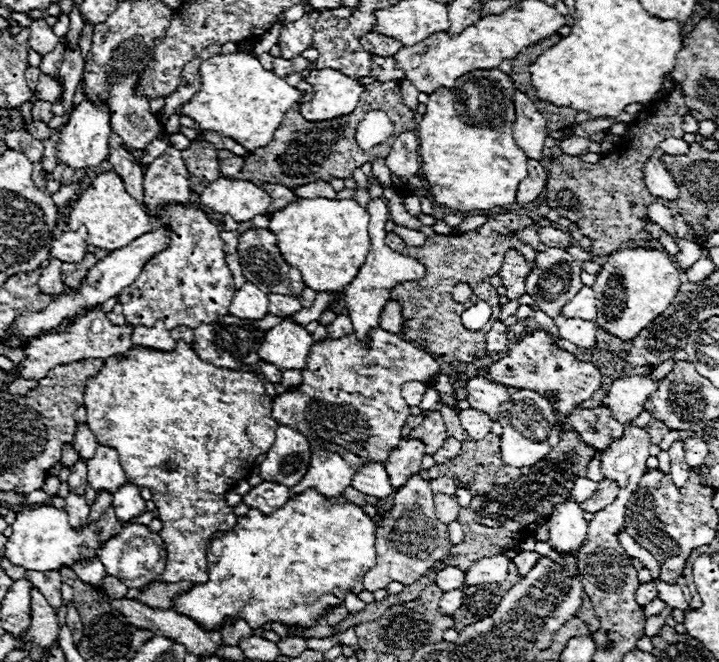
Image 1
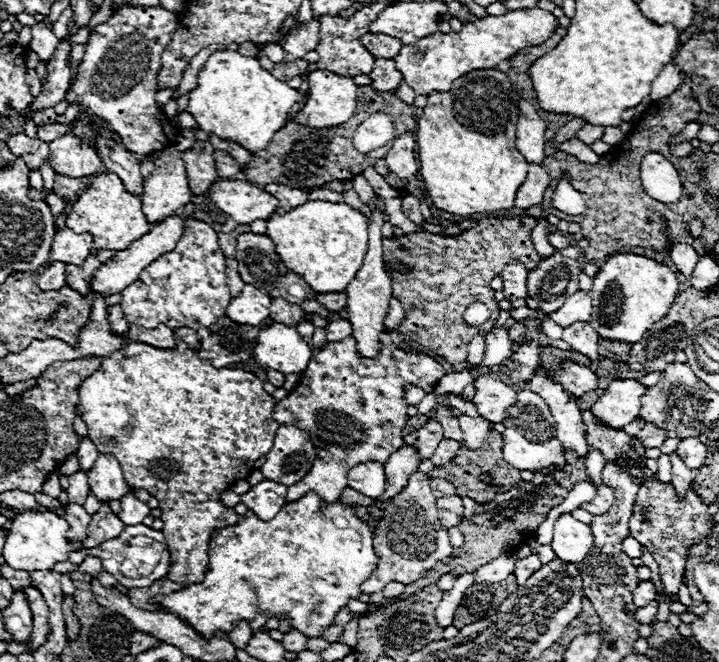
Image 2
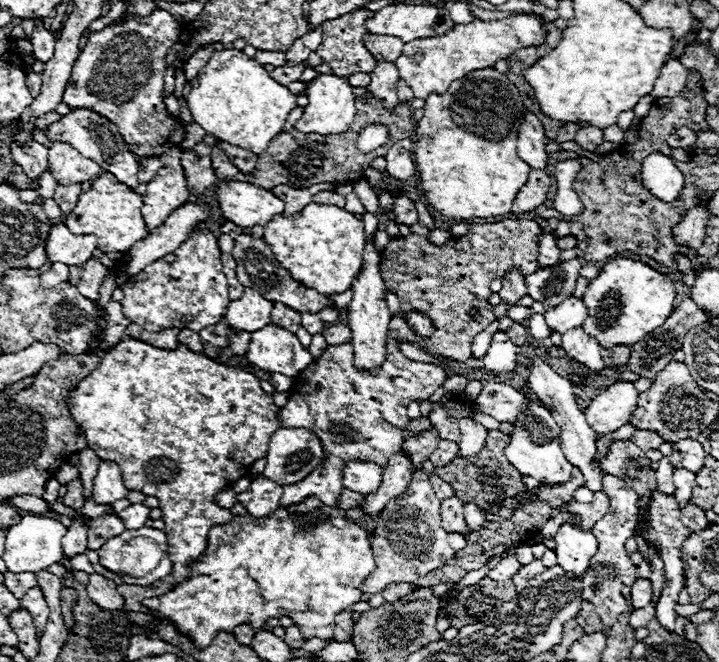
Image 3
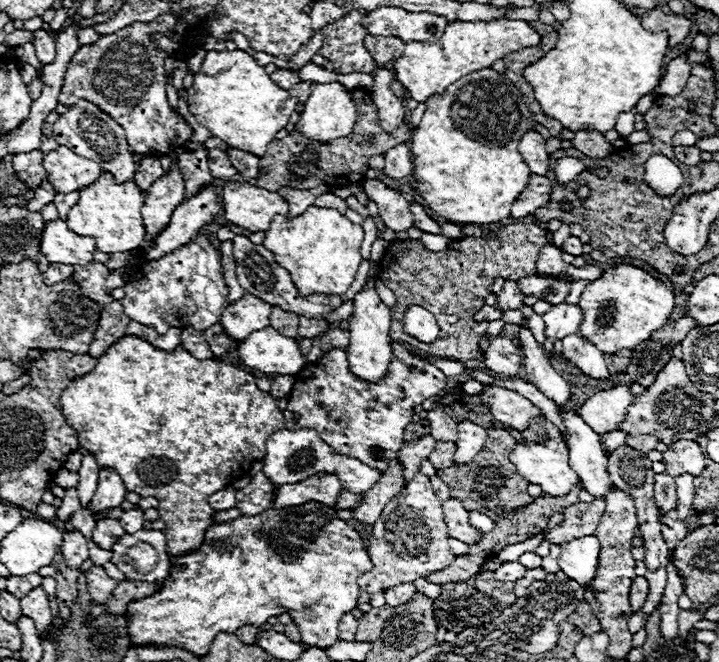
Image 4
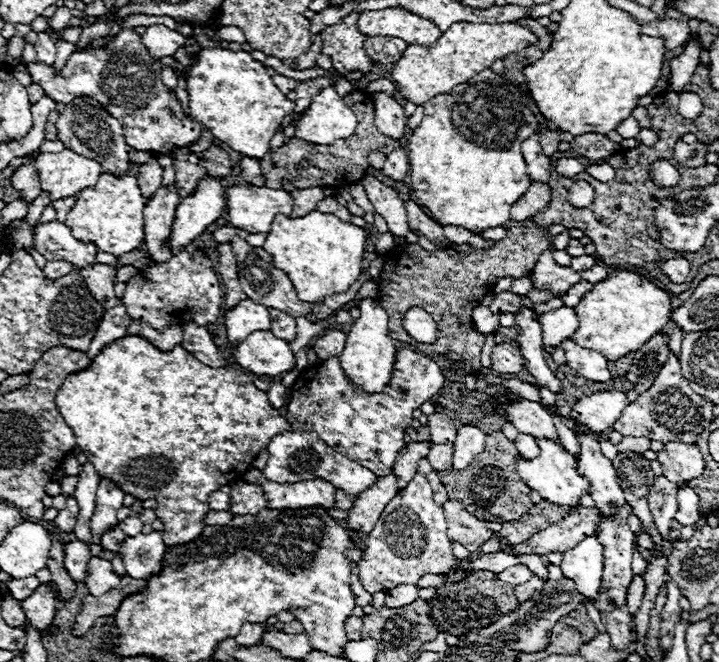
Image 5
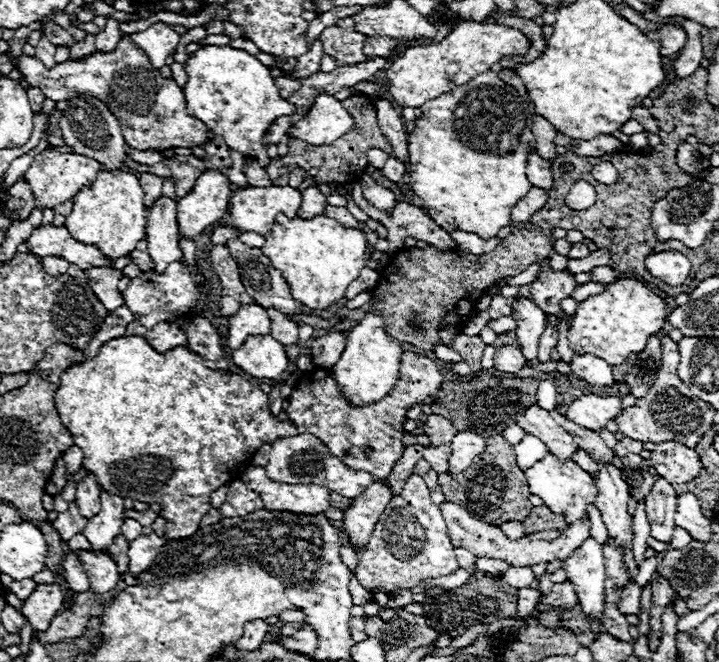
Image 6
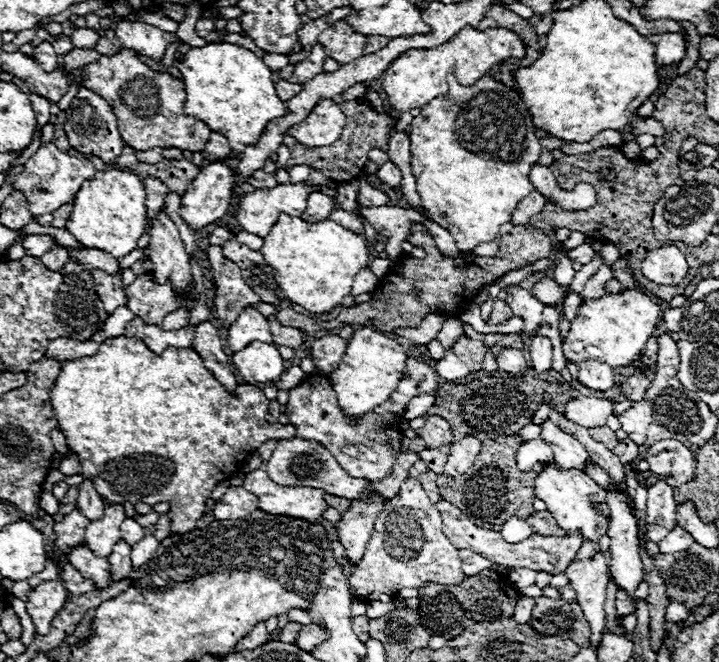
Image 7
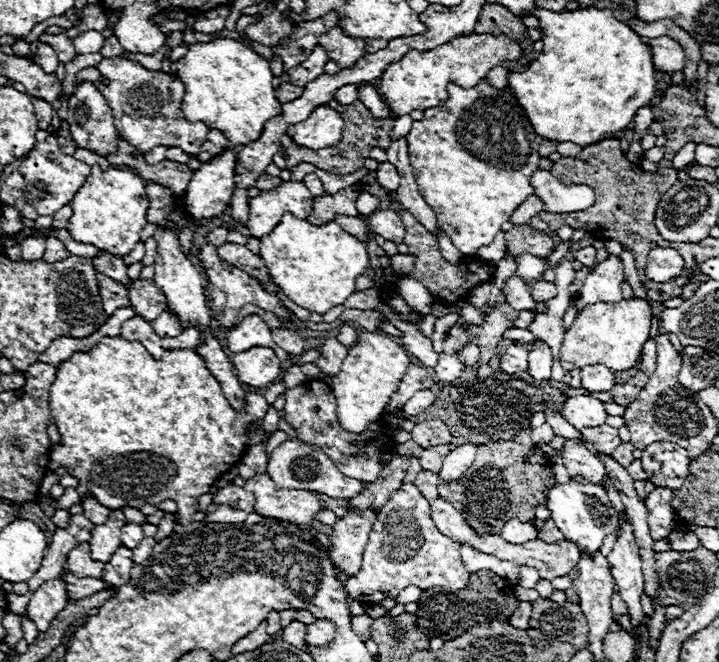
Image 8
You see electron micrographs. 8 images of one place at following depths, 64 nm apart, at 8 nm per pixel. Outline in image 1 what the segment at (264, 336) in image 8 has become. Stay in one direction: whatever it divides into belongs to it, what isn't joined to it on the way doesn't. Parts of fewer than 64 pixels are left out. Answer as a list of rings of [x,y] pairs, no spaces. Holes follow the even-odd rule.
[[[246,282],[236,294],[230,304],[230,314],[248,320],[260,320],[268,314],[268,294],[262,292],[256,284]]]

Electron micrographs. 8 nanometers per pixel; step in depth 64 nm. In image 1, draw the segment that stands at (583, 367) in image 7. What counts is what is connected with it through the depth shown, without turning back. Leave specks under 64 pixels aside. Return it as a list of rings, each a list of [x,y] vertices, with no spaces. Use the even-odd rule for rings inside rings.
[[[562,314],[554,318],[554,324],[558,326],[560,338],[574,342],[580,348],[590,348],[596,342],[594,322],[582,320],[582,318],[564,318]]]

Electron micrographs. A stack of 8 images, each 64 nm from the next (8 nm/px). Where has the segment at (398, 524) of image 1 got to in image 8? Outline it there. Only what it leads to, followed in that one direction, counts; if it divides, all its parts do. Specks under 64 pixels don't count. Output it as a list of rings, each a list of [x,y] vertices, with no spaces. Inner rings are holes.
[[[408,482],[402,484],[402,488],[380,508],[370,540],[364,548],[360,572],[356,576],[344,576],[342,582],[350,600],[366,602],[366,598],[374,592],[396,598],[400,590],[410,584],[422,590],[440,586],[448,592],[456,592],[468,584],[468,578],[470,574],[464,570],[460,560],[460,546],[438,532],[432,520],[430,502],[412,482]]]

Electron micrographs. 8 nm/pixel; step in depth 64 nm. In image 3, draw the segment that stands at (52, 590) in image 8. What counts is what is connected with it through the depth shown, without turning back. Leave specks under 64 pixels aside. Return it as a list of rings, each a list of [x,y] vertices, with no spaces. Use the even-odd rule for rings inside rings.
[[[30,588],[30,592],[26,592],[26,596],[20,600],[20,604],[32,614],[34,618],[34,624],[36,624],[36,634],[40,636],[46,628],[46,622],[48,622],[48,606],[46,606],[46,600],[42,596],[42,590],[40,588]]]

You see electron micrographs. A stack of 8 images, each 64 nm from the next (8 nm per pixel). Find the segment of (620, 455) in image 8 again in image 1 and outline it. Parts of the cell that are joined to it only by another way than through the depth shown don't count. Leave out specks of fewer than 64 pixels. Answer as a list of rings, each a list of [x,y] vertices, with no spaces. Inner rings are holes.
[[[652,418],[652,420],[648,422],[646,430],[648,430],[648,434],[650,434],[650,442],[652,442],[652,444],[660,444],[660,440],[670,432],[668,426],[666,426],[662,420],[656,420],[656,418]]]

